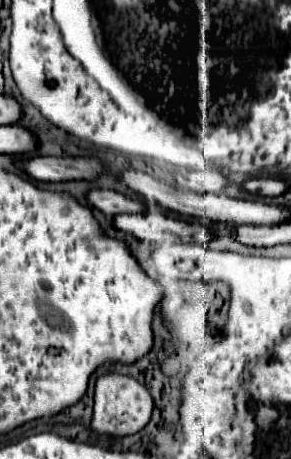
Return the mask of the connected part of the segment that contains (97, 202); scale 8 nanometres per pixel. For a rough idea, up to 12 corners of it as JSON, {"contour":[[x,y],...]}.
{"contour":[[92,189],[86,199],[106,217],[140,213],[144,205],[122,193]]}

